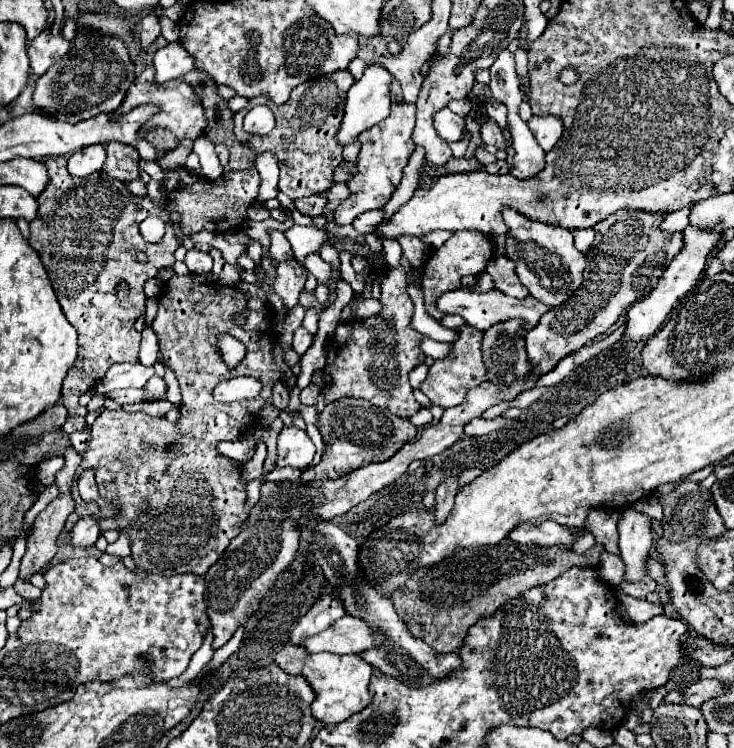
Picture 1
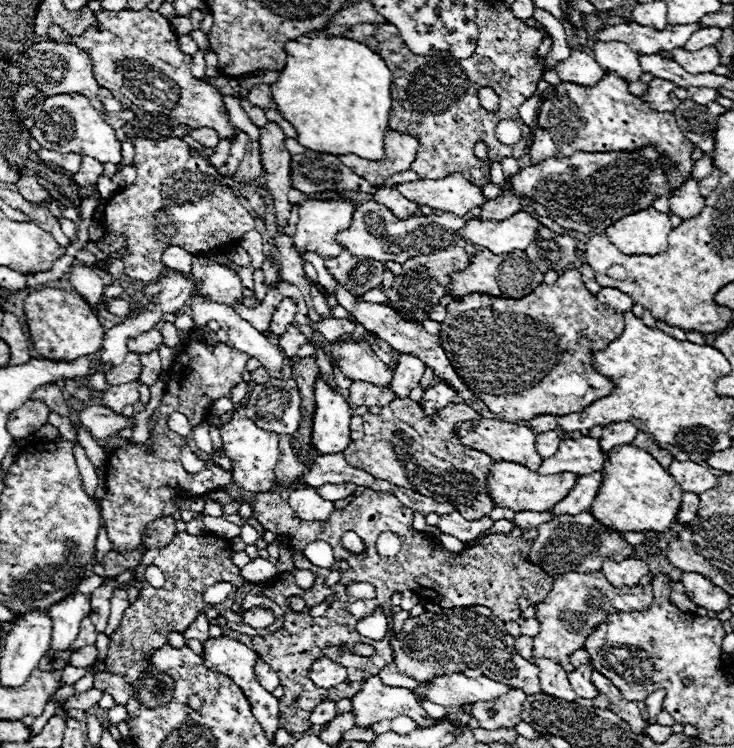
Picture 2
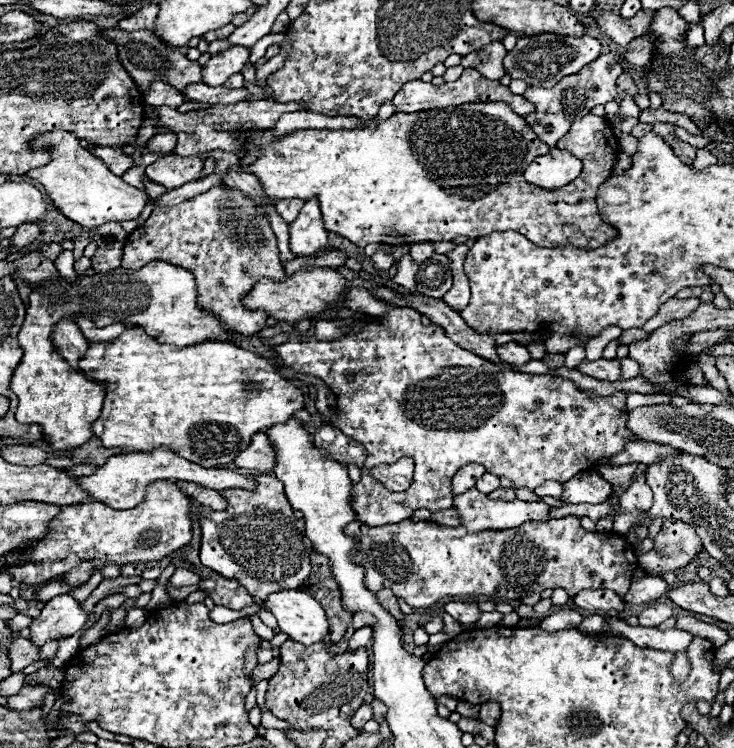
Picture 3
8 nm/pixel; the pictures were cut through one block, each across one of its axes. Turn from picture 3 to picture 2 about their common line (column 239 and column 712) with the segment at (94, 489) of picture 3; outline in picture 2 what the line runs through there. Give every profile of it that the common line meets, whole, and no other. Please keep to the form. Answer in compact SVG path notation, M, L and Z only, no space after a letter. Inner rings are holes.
M674 460L672 466L668 468L668 472L676 478L676 482L680 482L684 492L696 492L702 494L714 486L718 486L718 478L710 472L708 466L696 464L696 462L678 462Z

